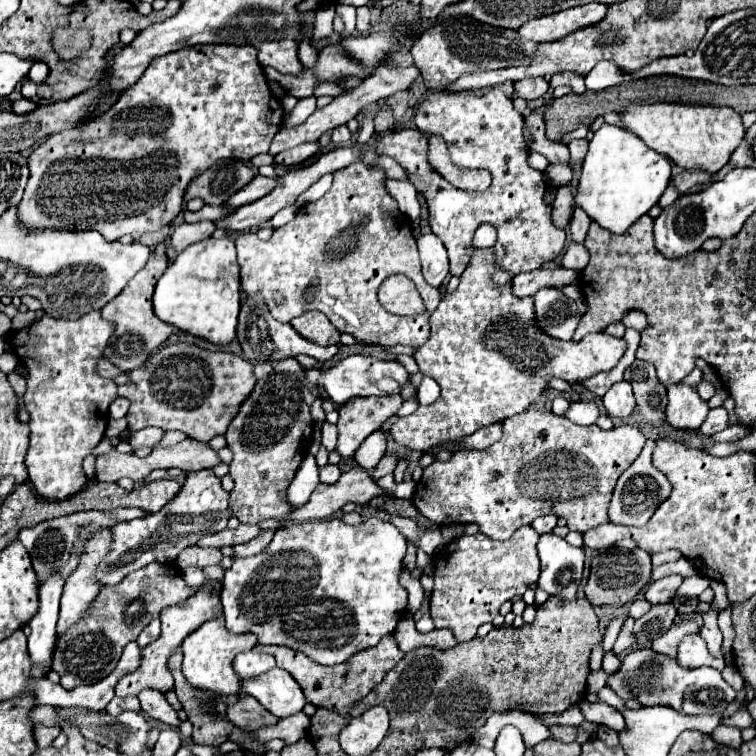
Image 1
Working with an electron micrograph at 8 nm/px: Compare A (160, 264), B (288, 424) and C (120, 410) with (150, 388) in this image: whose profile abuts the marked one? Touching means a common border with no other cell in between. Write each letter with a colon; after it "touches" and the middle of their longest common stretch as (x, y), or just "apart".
A: touches (146, 360)
B: touches (239, 407)
C: touches (128, 401)

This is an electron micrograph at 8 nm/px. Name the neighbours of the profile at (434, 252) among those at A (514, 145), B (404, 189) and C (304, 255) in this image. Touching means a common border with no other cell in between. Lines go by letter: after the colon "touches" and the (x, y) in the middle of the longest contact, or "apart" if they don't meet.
A: touches (444, 247)
B: apart
C: touches (421, 268)

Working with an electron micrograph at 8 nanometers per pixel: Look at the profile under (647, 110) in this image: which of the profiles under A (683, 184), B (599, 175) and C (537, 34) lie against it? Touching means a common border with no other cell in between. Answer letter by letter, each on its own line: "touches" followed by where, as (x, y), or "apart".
A: touches (699, 169)
B: touches (650, 146)
C: apart

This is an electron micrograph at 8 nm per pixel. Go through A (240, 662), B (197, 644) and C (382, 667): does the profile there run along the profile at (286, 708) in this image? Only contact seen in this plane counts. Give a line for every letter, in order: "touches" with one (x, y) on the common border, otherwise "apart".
A: touches (259, 674)
B: touches (239, 687)
C: touches (295, 680)

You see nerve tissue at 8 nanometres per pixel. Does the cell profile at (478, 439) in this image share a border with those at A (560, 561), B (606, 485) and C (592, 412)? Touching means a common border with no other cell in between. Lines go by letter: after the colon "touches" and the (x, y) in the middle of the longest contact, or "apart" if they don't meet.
A: apart
B: touches (484, 448)
C: apart

